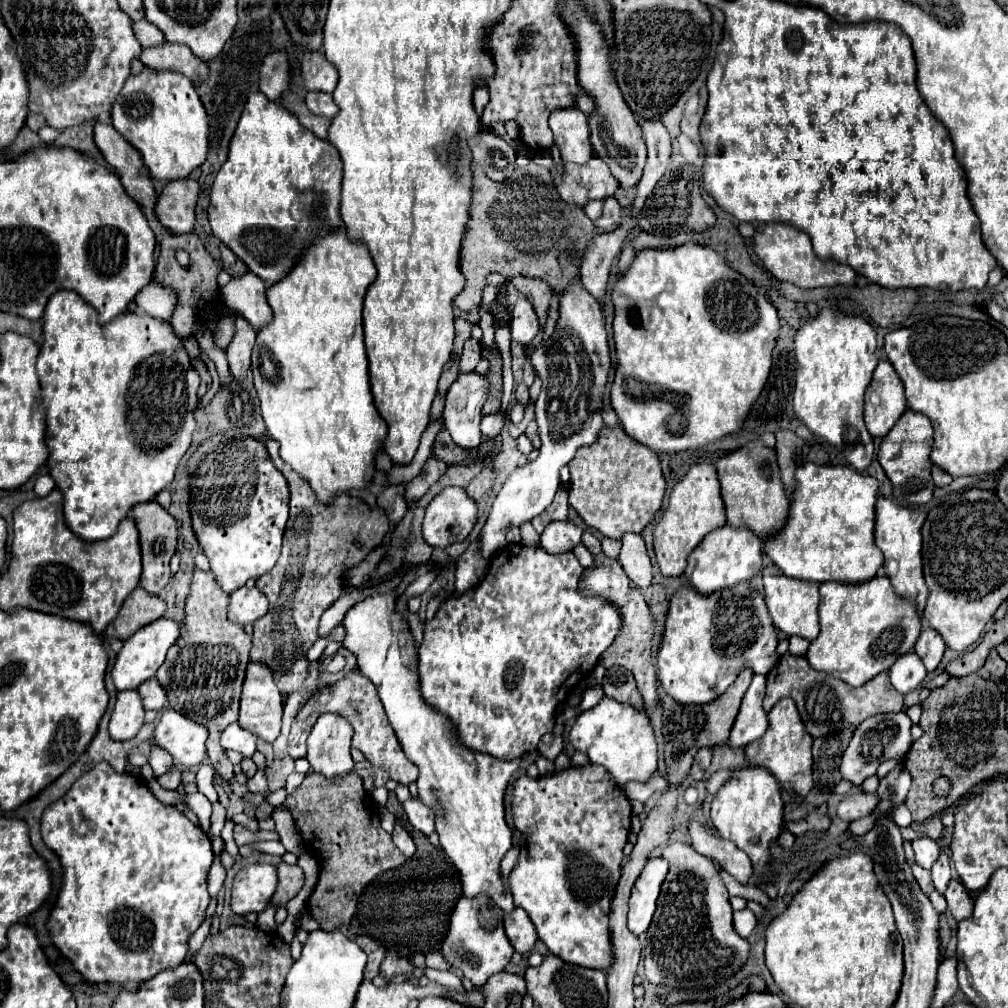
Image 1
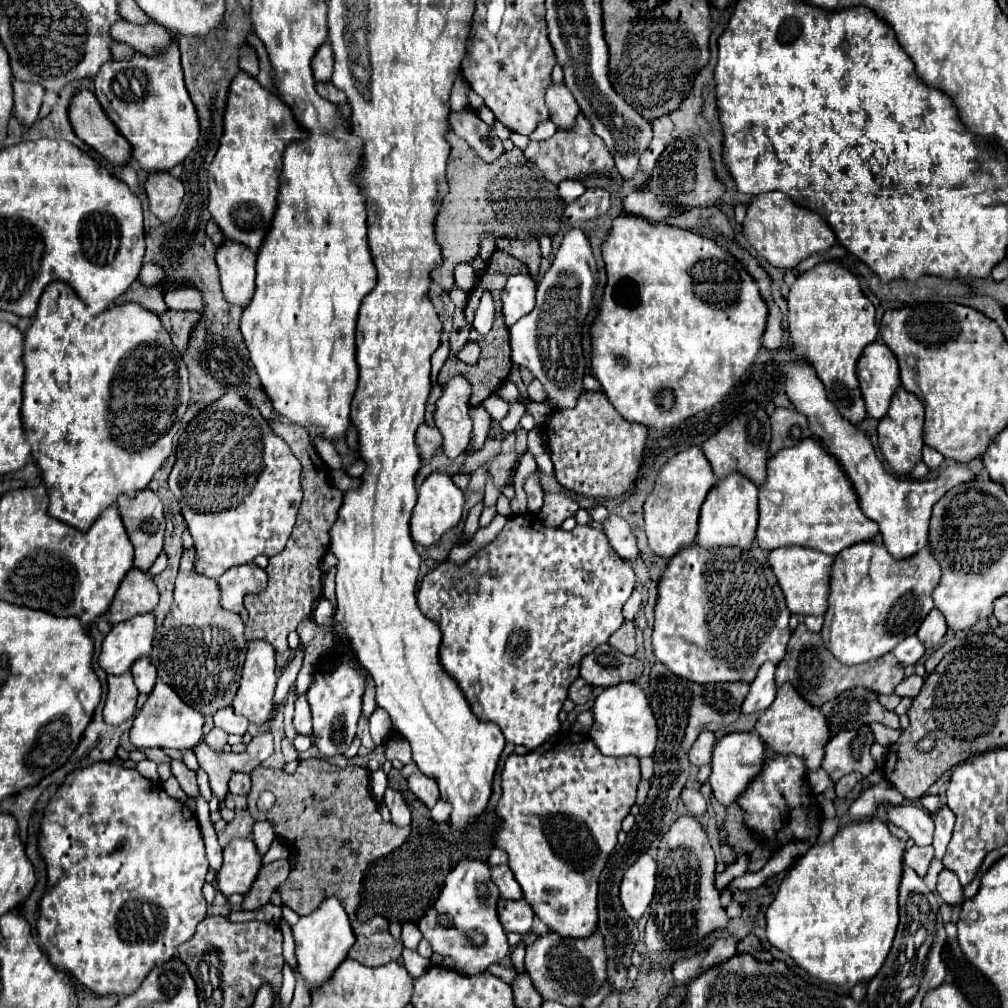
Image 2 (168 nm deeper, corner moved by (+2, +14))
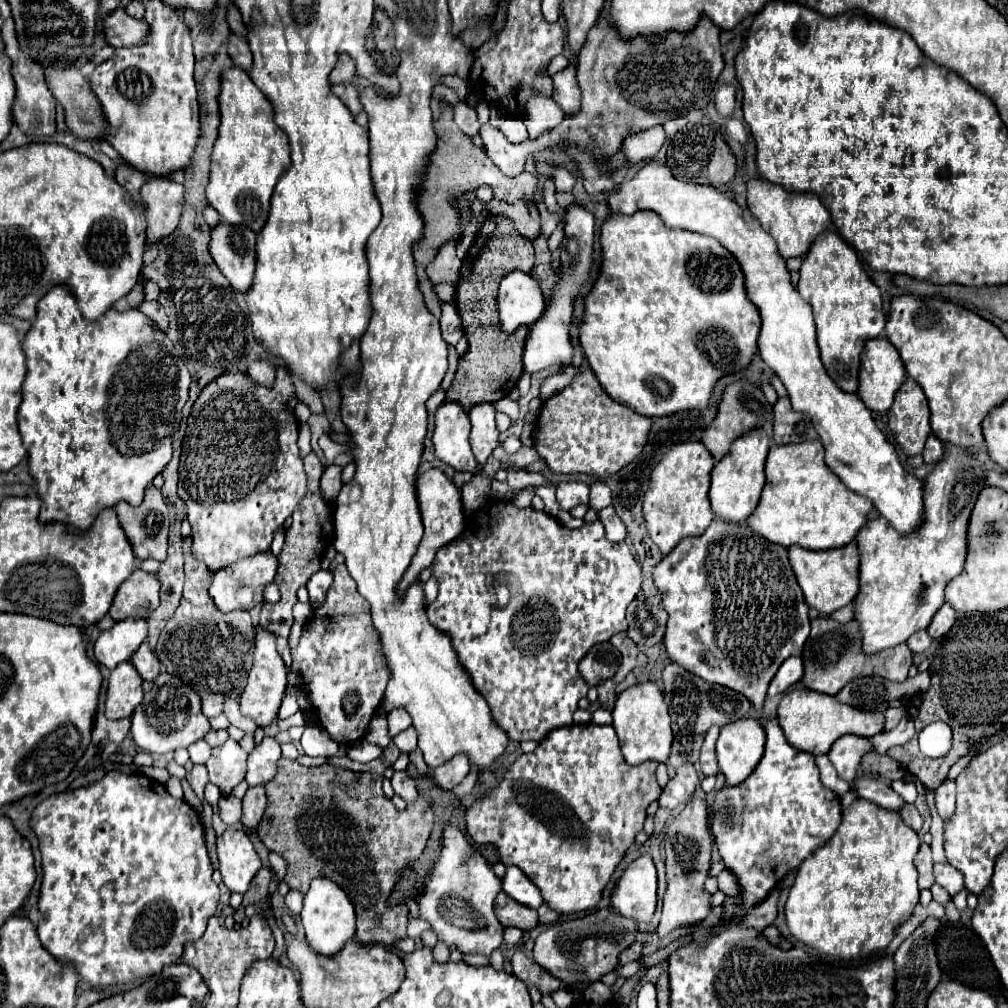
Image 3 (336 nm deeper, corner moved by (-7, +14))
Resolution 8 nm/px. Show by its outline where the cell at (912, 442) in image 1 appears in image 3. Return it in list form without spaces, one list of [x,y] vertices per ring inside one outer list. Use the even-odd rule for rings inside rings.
[[[907,378],[895,394],[889,410],[889,430],[907,456],[923,452],[925,440],[931,434],[929,406],[921,386],[913,378]]]

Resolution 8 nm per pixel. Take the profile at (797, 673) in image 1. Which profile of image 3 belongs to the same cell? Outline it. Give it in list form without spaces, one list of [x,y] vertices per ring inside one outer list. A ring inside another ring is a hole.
[[[817,618],[811,622],[811,634],[805,642],[803,650],[803,664],[805,664],[805,676],[803,684],[811,690],[825,692],[825,694],[837,694],[849,680],[857,676],[883,676],[887,680],[903,682],[907,678],[909,666],[913,664],[913,654],[907,644],[895,646],[891,650],[883,650],[883,654],[863,654],[861,642],[859,642],[859,622],[851,620],[847,624],[839,624],[831,618]]]

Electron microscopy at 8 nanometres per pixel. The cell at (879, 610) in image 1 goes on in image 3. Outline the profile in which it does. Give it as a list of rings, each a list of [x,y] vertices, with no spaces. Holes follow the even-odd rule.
[[[947,444],[943,458],[933,466],[933,470],[923,480],[923,522],[919,530],[911,534],[899,534],[883,516],[867,520],[867,526],[859,530],[857,544],[861,554],[861,590],[855,598],[855,620],[861,624],[863,652],[877,654],[885,648],[907,642],[917,630],[925,630],[933,620],[935,612],[943,604],[945,586],[963,570],[967,556],[967,526],[969,516],[975,506],[979,490],[985,486],[987,470],[977,460],[975,450],[963,450]]]

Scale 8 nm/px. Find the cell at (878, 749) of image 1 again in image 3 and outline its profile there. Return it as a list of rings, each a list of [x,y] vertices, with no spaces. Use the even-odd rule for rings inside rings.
[[[841,736],[833,746],[831,750],[827,752],[829,760],[833,762],[833,766],[837,768],[839,776],[843,780],[847,780],[849,784],[855,780],[857,776],[857,766],[863,758],[863,754],[871,752],[871,744],[867,738],[861,738],[861,736]]]

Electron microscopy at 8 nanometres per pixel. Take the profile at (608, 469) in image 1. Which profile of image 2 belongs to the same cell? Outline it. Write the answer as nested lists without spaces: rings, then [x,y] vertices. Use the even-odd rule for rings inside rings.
[[[584,392],[574,410],[554,410],[546,422],[546,438],[554,462],[554,476],[580,496],[614,498],[636,488],[648,430],[624,420],[604,392]]]

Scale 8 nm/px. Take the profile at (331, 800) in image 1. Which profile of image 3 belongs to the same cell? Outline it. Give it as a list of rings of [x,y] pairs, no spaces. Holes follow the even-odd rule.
[[[291,758],[279,760],[277,776],[265,784],[267,810],[259,828],[259,838],[271,852],[277,852],[289,860],[285,882],[291,890],[305,894],[311,878],[327,876],[347,892],[357,914],[367,914],[371,906],[379,906],[379,898],[383,898],[383,894],[391,896],[393,888],[401,880],[401,872],[425,850],[435,820],[429,802],[421,796],[399,812],[383,794],[381,782],[383,776],[375,772],[351,772],[331,764],[303,766]]]

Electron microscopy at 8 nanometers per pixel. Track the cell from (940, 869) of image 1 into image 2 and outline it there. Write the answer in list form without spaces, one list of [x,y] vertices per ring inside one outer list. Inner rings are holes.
[[[944,804],[936,814],[934,814],[934,824],[936,824],[936,830],[934,830],[934,858],[940,860],[944,854],[946,854],[946,846],[950,842],[950,836],[952,836],[952,828],[954,828],[954,814],[952,810]]]

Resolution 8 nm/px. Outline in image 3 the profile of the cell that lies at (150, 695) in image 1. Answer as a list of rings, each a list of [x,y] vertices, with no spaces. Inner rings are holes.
[[[143,642],[143,646],[139,646],[139,650],[131,656],[131,664],[137,668],[137,672],[143,680],[155,680],[159,674],[159,668],[161,668],[161,662],[151,652],[147,642]]]

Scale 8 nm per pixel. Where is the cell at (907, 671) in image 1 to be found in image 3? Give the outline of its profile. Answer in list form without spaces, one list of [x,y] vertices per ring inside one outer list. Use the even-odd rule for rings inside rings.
[[[917,630],[917,632],[907,640],[907,646],[909,646],[915,654],[925,652],[925,650],[929,648],[929,644],[931,644],[931,638],[929,638],[929,634],[927,634],[925,630]]]

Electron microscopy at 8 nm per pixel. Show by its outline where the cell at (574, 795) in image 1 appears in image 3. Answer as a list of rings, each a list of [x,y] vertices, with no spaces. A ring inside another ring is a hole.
[[[571,724],[571,726],[563,726],[559,730],[551,730],[551,734],[547,734],[547,738],[543,738],[543,742],[535,748],[535,752],[531,754],[521,754],[505,772],[503,780],[491,788],[489,792],[485,792],[479,800],[475,800],[467,812],[465,812],[465,822],[467,822],[467,834],[473,840],[473,844],[477,846],[495,846],[495,850],[499,852],[499,862],[505,866],[517,866],[525,872],[525,876],[541,890],[543,900],[559,910],[559,912],[577,912],[577,910],[589,910],[593,908],[599,900],[601,900],[601,892],[605,888],[605,884],[609,882],[611,874],[615,872],[617,864],[621,862],[621,858],[625,856],[627,848],[635,842],[635,834],[643,830],[643,822],[647,816],[647,806],[657,800],[663,792],[663,788],[657,784],[655,780],[655,770],[657,770],[657,762],[643,762],[639,766],[629,766],[623,760],[623,754],[619,750],[619,740],[615,738],[615,730],[611,724],[607,726],[597,726],[597,724]]]

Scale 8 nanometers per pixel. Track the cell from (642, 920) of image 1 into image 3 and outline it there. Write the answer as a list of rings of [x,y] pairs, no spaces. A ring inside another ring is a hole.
[[[651,856],[633,860],[611,890],[611,908],[635,922],[649,922],[657,902],[657,874]]]

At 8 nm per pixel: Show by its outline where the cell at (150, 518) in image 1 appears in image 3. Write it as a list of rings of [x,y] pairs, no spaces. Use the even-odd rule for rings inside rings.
[[[147,486],[145,490],[145,500],[141,502],[141,506],[133,508],[127,502],[119,502],[115,506],[119,524],[123,528],[123,532],[127,534],[127,540],[133,546],[133,552],[139,560],[145,558],[155,558],[159,562],[165,560],[167,554],[167,534],[169,534],[169,516],[167,516],[167,504],[165,498],[161,494],[161,490],[157,490],[155,486]]]

